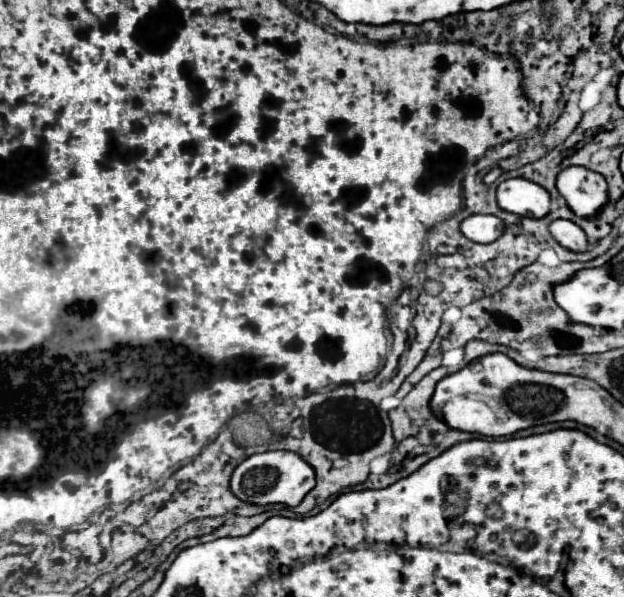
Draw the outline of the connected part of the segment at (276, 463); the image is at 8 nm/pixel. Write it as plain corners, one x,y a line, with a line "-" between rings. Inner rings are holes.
266,451
256,453
244,459
240,465
236,465
232,477
230,477
230,491
244,503
252,505
270,505
270,503
282,503
288,507
296,507
304,495
314,487
314,469
292,451

